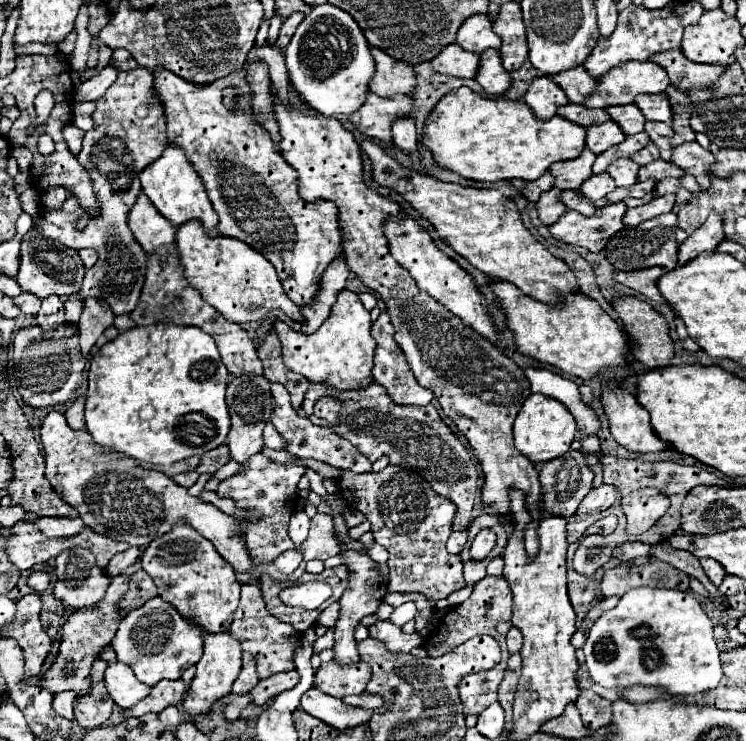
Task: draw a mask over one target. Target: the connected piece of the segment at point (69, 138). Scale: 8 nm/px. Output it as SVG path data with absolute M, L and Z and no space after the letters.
M68 123L68 127L62 129L62 135L64 135L64 139L66 139L70 151L72 151L74 155L78 155L80 149L82 149L82 137L84 137L84 131L80 131L78 127L74 127L72 123Z

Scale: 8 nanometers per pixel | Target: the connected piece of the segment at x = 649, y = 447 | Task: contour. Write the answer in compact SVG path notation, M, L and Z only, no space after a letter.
M604 387L600 401L610 421L610 433L624 449L632 453L658 453L670 447L670 443L658 439L650 425L650 413L628 391Z

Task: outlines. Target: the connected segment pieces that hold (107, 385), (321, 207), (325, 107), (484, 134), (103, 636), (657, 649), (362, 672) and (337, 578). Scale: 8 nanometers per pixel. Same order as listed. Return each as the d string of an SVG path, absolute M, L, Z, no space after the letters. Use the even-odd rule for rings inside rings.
M174 323L132 327L114 341L108 341L90 359L86 429L98 445L138 461L170 465L192 455L204 455L222 445L230 429L230 415L224 399L228 379L230 373L220 359L214 339L202 329Z
M154 67L154 95L158 95L162 107L164 107L164 117L166 117L166 135L168 141L182 147L186 151L186 157L190 159L192 167L196 173L202 177L204 187L208 191L208 197L214 205L214 211L218 213L218 231L224 237L234 237L250 247L254 247L258 253L262 253L274 267L280 277L280 283L286 291L286 295L300 307L308 305L310 299L318 291L318 281L326 265L340 253L342 237L340 237L340 227L336 219L336 205L326 203L326 201L314 201L306 203L298 195L298 183L294 169L282 159L282 155L274 149L274 141L262 129L260 123L254 123L252 117L252 91L246 81L246 67L232 71L230 75L216 79L214 83L206 85L196 85L190 83L172 71L164 67ZM224 87L236 87L242 89L240 101L238 101L238 111L230 113L222 103L222 89Z
M330 3L314 7L298 25L286 47L286 67L302 101L322 115L356 113L366 101L368 83L374 75L374 59L362 29L352 15Z
M460 87L444 95L434 111L430 113L422 143L432 151L438 165L474 181L502 181L502 179L524 179L534 181L540 179L542 173L556 161L566 161L578 157L586 147L586 127L576 125L560 115L544 121L538 119L524 101L508 101L508 99L488 99L474 93L470 87Z
M116 575L110 581L110 587L106 591L106 597L92 609L82 609L82 611L74 611L70 613L70 617L66 619L66 623L62 625L62 641L60 641L60 649L58 655L54 659L54 663L50 665L50 669L42 675L40 679L40 687L50 691L50 693L62 693L62 691L74 691L78 697L86 695L90 691L90 667L96 661L96 657L110 645L120 619L124 619L122 609L118 607L118 601L122 599L122 595L126 593L126 587L130 583L132 575Z
M630 589L614 609L594 621L584 655L590 677L602 687L652 685L668 695L696 695L714 689L722 679L712 621L688 591Z
M328 661L322 663L314 675L314 687L338 699L346 695L364 693L368 681L370 681L370 667L362 661L352 667L338 667L334 661Z
M338 565L338 567L334 567L334 569L324 569L320 575L310 575L310 573L304 573L300 579L304 579L304 581L316 581L316 579L324 579L324 583L328 583L330 587L332 587L332 597L324 603L324 607L326 605L332 605L332 603L336 603L340 597L342 597L342 593L344 593L344 589L348 587L348 577L350 577L350 571L348 571L348 567L344 567L344 565Z

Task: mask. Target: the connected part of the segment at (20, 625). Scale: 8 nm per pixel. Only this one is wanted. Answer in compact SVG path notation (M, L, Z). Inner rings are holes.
M38 593L24 595L17 602L18 611L12 625L6 629L8 637L14 637L22 647L25 659L24 678L40 673L46 655L52 649L52 639L40 625L42 599Z

